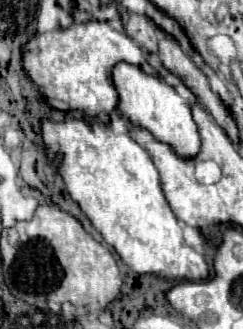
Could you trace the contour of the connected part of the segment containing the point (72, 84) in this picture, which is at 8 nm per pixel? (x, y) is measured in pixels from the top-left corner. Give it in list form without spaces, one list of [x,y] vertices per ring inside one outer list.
[[[106,21],[74,23],[68,29],[38,33],[24,45],[24,69],[28,77],[44,89],[46,99],[64,101],[70,109],[82,111],[88,117],[98,117],[100,113],[110,115],[118,109],[120,99],[112,83],[112,67],[120,61],[138,65],[144,73],[158,77],[158,71],[148,65],[142,47],[114,31]]]

